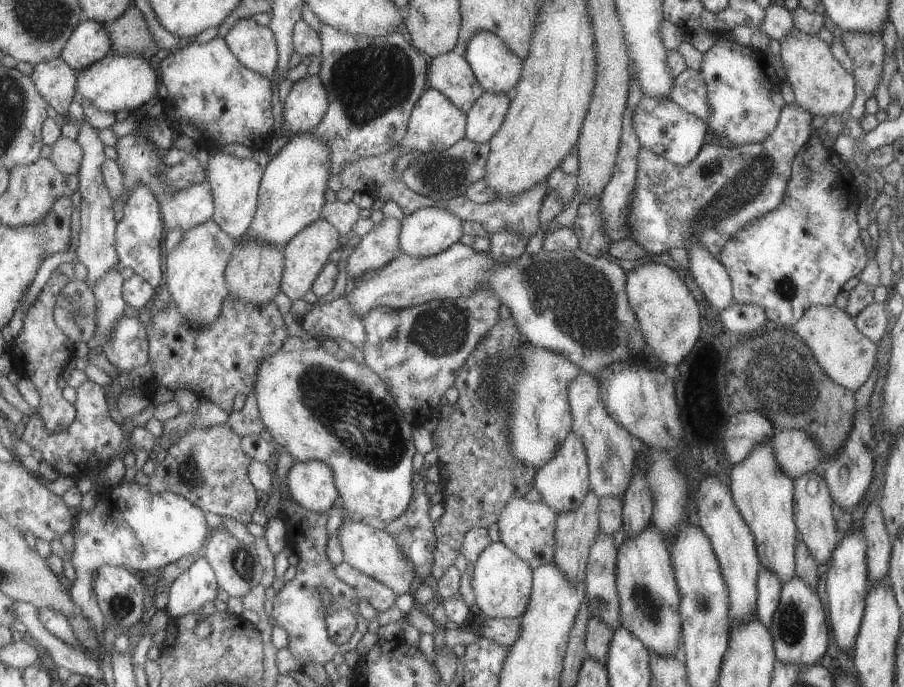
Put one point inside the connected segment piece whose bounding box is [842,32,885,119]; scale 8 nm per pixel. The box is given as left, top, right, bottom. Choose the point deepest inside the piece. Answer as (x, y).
(866, 50)

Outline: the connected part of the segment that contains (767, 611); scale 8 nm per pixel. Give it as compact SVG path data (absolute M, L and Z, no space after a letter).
M762 567L760 574L758 574L757 586L758 610L756 610L756 615L770 631L774 614L780 604L783 584L780 584L780 580L778 580L778 576L774 576L774 572Z

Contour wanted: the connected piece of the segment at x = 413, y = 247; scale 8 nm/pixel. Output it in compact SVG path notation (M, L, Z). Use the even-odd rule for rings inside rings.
M425 207L401 222L398 248L401 254L426 258L462 241L462 220L444 208Z

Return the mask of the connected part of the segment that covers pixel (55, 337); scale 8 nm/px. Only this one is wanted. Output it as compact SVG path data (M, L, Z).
M53 272L46 286L40 290L40 296L34 300L34 304L30 306L28 314L24 317L24 327L8 349L14 371L20 376L27 376L38 390L40 405L37 412L42 418L46 432L66 431L76 416L76 408L64 399L63 390L58 386L58 377L63 376L64 365L74 356L74 347L68 336L56 326L53 318L58 296L70 281L70 277L64 272Z

